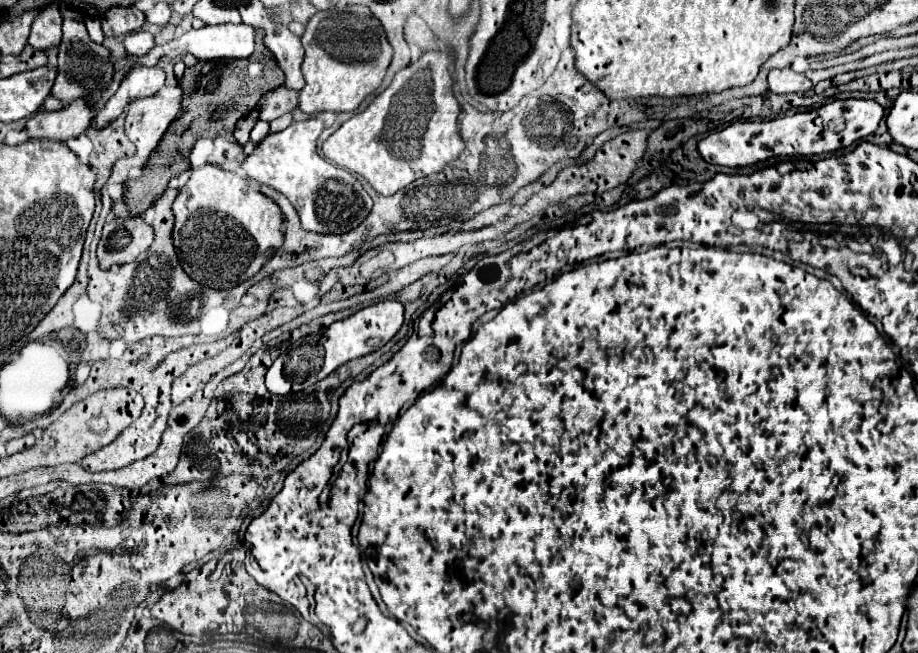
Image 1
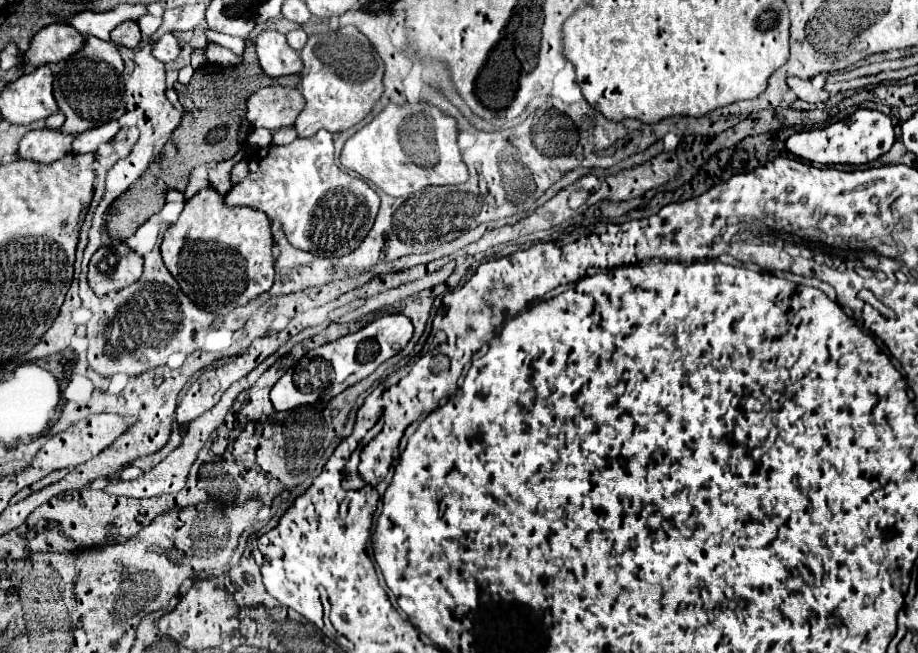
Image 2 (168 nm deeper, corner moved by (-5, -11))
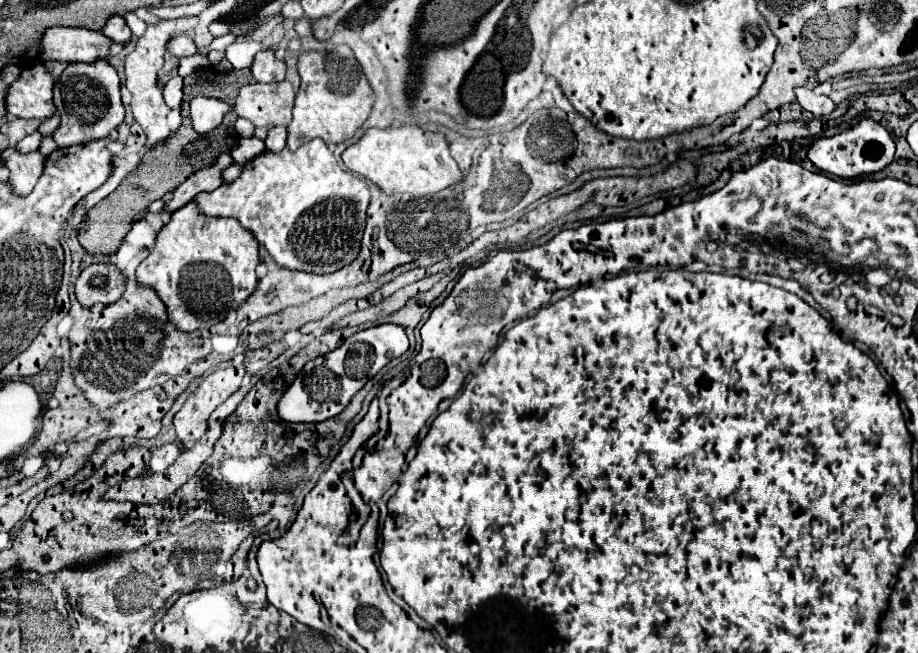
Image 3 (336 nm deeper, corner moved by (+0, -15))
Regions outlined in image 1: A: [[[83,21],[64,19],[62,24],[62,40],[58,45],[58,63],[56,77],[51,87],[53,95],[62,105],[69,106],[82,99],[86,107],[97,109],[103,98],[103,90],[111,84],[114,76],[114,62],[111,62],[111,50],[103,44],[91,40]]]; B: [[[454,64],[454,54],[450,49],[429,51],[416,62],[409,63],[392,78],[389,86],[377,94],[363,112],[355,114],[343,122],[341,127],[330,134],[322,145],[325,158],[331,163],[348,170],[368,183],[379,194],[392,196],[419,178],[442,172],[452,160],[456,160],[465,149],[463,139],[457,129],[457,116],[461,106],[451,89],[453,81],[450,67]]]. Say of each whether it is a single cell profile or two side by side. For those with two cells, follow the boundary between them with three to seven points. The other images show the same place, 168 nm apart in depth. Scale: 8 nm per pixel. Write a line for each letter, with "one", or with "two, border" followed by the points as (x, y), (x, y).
A: one
B: one

